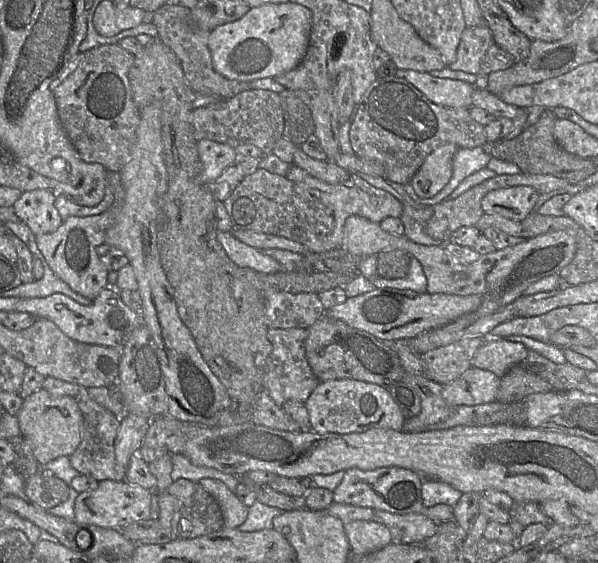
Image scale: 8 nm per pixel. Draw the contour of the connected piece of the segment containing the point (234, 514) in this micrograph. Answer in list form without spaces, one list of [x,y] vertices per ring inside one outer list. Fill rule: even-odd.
[[[203,478],[198,483],[205,488],[220,505],[223,515],[223,527],[237,529],[248,517],[248,508],[238,497],[221,481]]]

